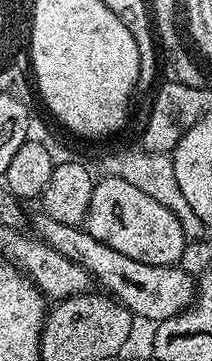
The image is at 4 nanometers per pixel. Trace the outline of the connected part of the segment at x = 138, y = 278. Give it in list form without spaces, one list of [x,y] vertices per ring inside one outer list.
[[[36,211],[33,217],[31,214],[30,225],[31,221],[31,232],[39,240],[54,247],[58,255],[66,255],[66,259],[78,263],[78,267],[82,267],[89,278],[96,277],[97,283],[101,285],[97,286],[111,294],[137,318],[145,317],[151,323],[159,323],[178,315],[196,300],[196,281],[193,274],[184,269],[171,265],[138,263],[138,259],[130,259],[122,255],[122,251],[114,251],[114,247],[106,247],[106,243],[94,239],[87,228],[57,223],[43,211]]]

